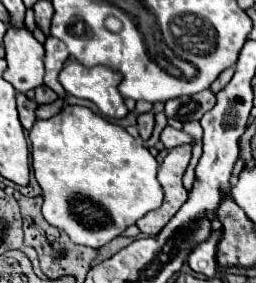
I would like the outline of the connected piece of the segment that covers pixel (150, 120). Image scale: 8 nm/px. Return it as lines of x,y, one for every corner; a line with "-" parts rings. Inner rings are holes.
153,112
141,114
141,116
137,118
137,128
139,128
139,136
141,136
143,140
149,140
149,136
151,136
151,130
153,130
153,124
155,124
155,116
153,116

